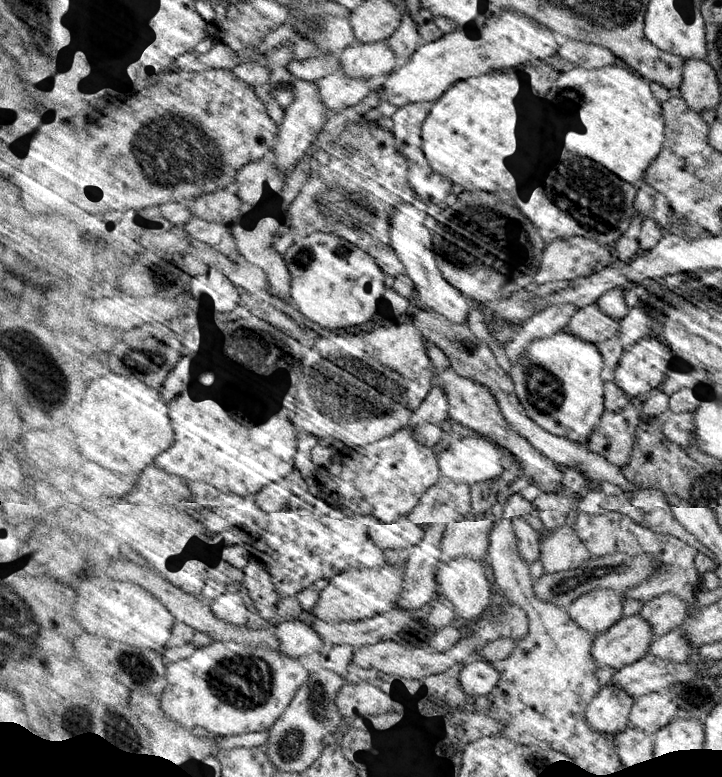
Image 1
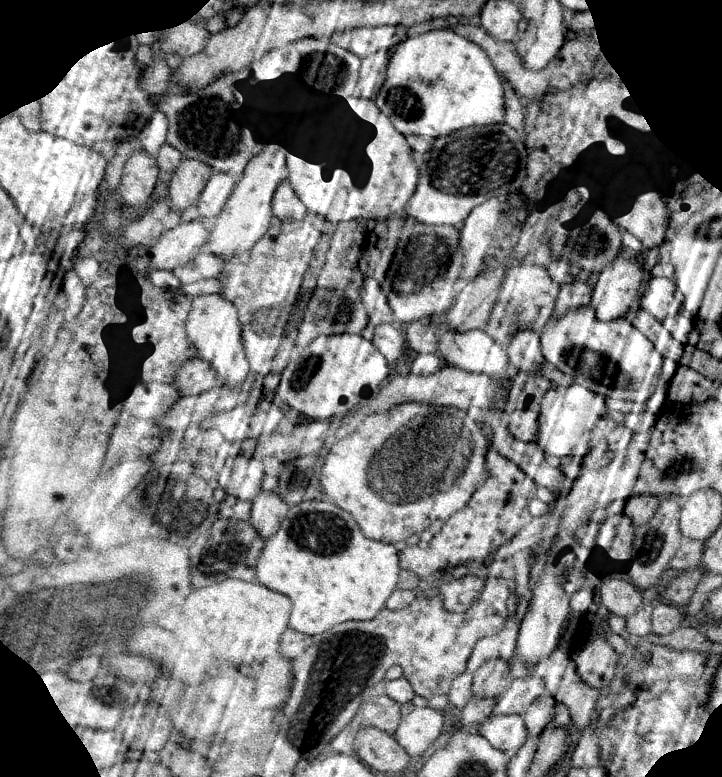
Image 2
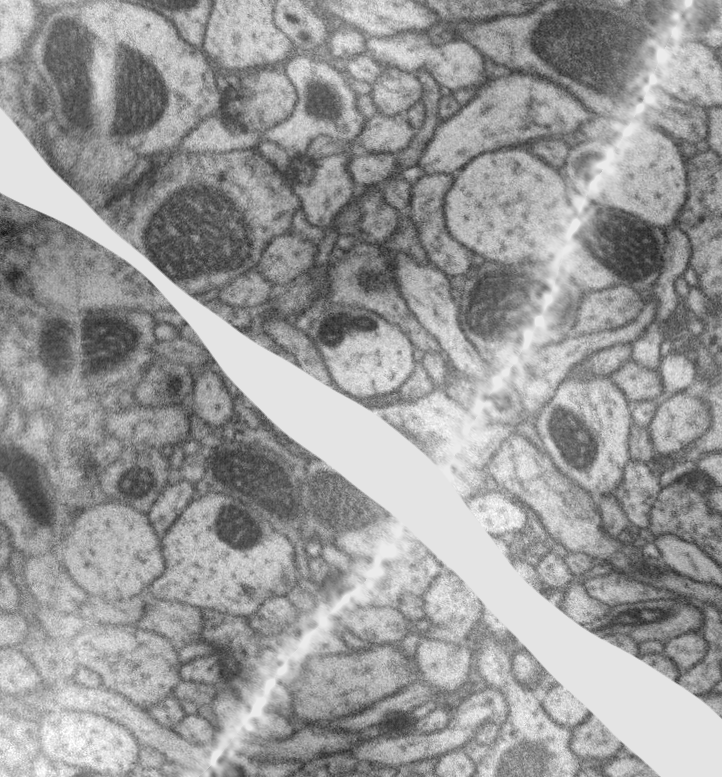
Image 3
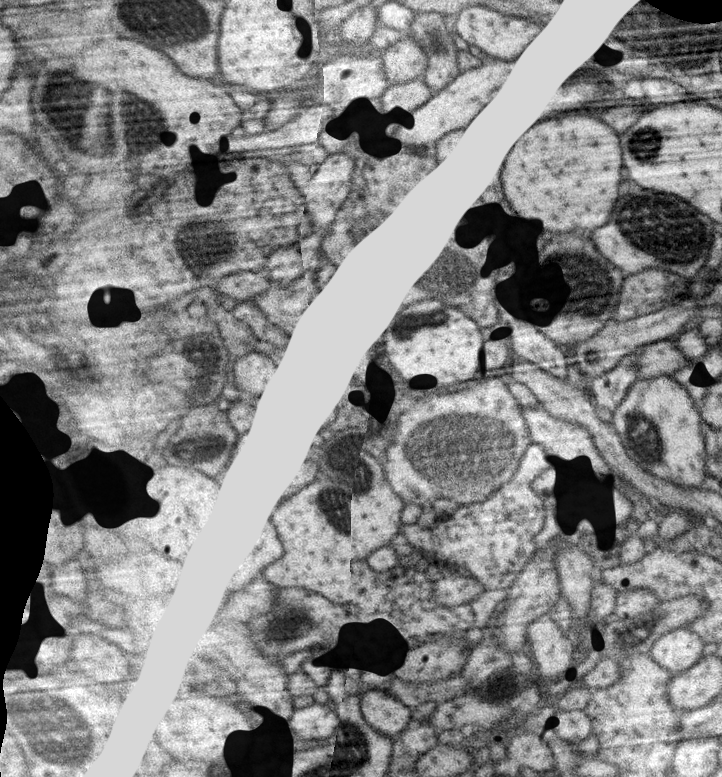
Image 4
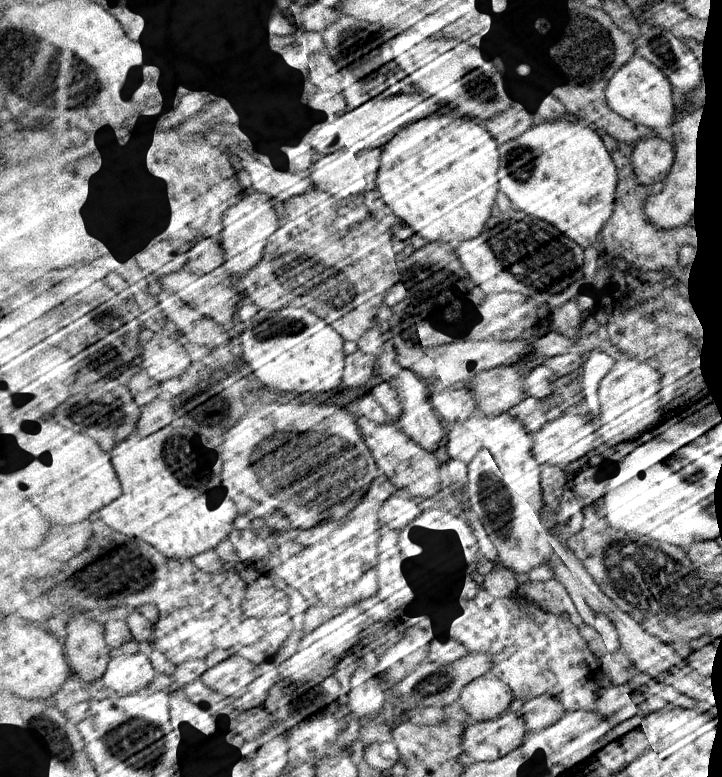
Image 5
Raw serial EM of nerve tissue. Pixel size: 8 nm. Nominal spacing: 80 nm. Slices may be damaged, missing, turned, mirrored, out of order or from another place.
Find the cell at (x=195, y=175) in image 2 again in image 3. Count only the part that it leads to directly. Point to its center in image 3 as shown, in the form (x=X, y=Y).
(x=396, y=91)

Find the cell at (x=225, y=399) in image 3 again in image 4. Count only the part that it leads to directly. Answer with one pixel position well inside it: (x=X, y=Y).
(x=257, y=374)

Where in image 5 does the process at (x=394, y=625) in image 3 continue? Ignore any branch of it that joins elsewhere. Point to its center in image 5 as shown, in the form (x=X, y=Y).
(x=263, y=604)

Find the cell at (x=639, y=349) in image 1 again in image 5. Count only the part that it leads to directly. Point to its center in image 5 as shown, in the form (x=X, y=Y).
(x=566, y=439)

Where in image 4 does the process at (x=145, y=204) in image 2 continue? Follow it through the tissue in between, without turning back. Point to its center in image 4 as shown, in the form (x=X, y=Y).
(x=359, y=30)

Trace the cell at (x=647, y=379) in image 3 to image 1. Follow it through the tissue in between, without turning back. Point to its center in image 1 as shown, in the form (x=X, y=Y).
(x=589, y=324)

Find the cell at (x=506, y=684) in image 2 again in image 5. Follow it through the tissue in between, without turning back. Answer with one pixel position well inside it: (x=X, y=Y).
(x=233, y=678)

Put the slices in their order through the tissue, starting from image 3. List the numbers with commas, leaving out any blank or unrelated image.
3, 1, 4, 5, 2

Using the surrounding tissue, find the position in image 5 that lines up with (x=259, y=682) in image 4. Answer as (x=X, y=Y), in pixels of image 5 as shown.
(x=84, y=625)

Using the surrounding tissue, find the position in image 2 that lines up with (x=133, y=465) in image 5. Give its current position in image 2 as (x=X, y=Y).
(x=288, y=571)

